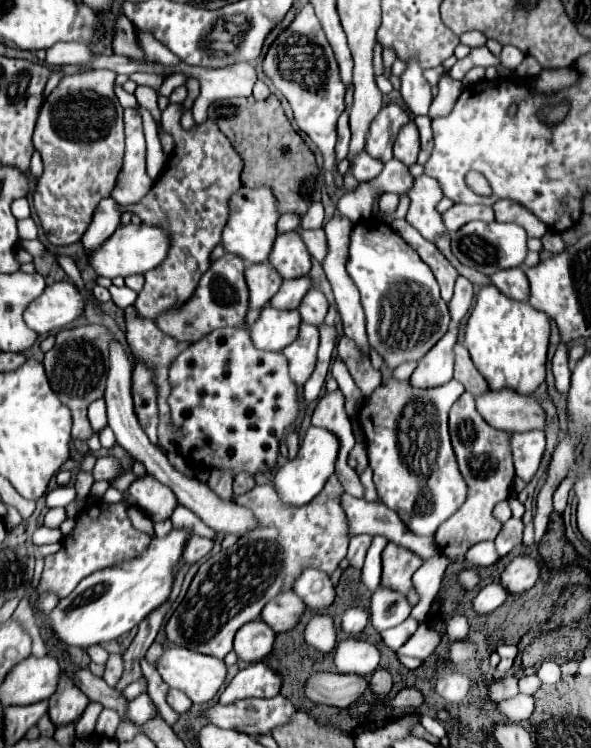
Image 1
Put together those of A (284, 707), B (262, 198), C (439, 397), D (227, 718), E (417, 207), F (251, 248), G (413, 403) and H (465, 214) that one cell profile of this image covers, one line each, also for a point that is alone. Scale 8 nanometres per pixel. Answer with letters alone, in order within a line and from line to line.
A D
B F
C G
E
H

